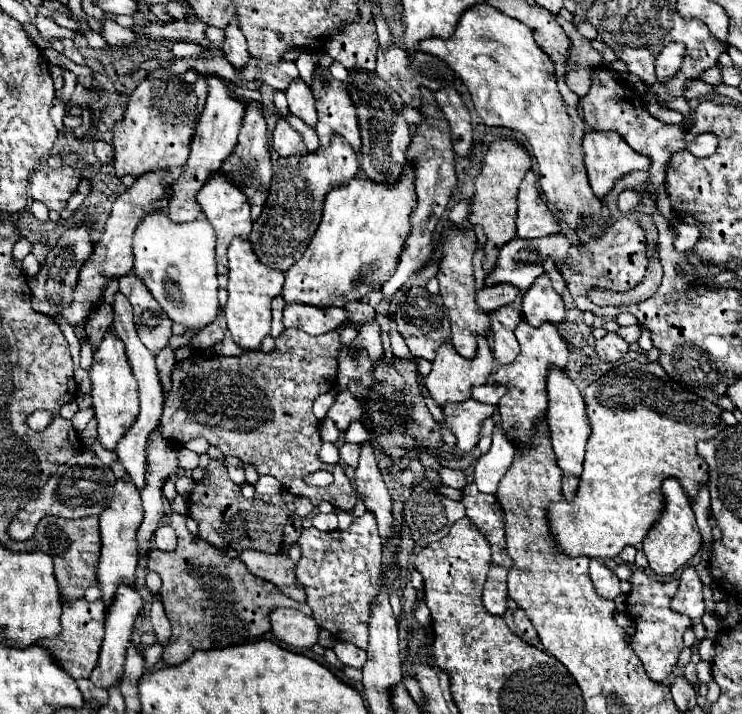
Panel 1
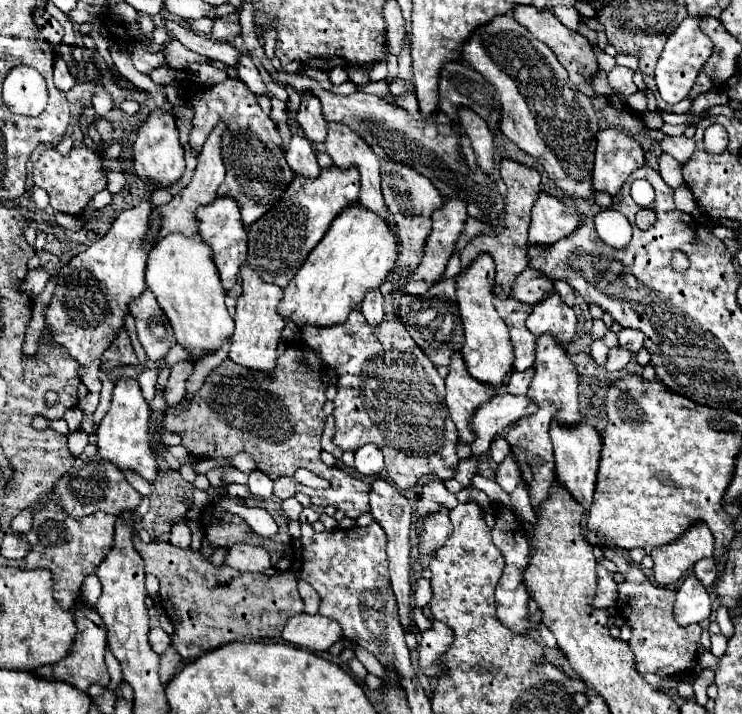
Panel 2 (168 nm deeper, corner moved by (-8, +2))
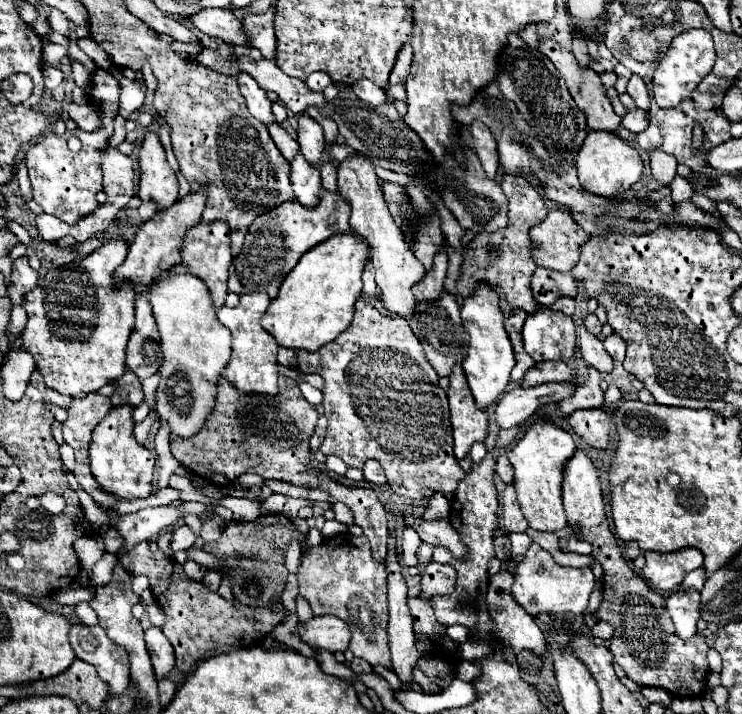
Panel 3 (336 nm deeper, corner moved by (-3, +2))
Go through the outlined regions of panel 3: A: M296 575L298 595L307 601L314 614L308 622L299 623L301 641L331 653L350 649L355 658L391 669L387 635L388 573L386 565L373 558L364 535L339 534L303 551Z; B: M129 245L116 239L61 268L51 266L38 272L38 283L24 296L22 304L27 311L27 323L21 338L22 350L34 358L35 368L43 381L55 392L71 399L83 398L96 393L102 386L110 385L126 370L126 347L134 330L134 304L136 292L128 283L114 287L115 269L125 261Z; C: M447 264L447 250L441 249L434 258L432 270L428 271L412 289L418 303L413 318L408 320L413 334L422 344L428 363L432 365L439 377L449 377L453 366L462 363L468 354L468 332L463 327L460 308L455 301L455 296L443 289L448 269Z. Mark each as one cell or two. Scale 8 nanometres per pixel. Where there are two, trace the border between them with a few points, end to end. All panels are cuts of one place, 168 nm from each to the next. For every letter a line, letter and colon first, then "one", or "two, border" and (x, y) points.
A: two, border (314, 617), (326, 613), (337, 615), (349, 628), (351, 634), (350, 648)
B: one
C: two, border (444, 291), (437, 299), (418, 302)

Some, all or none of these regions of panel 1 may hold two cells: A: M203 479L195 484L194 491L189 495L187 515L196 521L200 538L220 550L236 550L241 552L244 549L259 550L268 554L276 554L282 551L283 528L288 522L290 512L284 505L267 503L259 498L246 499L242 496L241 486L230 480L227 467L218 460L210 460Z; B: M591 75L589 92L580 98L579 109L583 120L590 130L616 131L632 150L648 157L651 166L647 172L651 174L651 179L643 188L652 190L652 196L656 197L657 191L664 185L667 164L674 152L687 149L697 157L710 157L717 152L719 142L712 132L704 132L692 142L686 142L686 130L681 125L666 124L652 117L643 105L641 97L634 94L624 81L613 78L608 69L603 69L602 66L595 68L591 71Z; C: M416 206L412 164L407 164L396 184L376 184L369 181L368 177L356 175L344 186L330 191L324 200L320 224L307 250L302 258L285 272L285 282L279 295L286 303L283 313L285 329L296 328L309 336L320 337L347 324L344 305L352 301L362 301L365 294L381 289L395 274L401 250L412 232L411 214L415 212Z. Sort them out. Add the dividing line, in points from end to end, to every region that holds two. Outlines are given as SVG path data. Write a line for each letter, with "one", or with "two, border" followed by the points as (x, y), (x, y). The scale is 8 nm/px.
A: one
B: one
C: two, border (286, 303), (296, 302), (314, 305), (318, 308), (329, 306), (342, 308)

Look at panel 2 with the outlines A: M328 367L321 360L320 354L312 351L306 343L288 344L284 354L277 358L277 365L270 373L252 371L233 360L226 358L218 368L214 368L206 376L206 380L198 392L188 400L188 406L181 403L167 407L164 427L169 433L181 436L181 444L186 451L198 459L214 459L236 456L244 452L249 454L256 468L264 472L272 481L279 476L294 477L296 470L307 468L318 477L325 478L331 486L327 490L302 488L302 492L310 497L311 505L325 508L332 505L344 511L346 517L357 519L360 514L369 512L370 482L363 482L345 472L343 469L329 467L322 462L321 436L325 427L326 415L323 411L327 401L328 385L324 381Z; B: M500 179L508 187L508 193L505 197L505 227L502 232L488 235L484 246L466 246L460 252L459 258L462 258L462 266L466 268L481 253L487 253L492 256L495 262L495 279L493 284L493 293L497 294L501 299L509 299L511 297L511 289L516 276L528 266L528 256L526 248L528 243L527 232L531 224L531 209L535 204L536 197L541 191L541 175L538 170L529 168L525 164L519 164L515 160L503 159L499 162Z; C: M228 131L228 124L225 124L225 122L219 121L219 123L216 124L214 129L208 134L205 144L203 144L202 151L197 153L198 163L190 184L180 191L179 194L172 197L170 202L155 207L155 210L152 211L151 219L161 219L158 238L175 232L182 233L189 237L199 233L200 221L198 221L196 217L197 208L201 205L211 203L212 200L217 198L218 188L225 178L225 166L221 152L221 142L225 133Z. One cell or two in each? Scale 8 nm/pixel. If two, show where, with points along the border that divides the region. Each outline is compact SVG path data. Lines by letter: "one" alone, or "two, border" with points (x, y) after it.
A: one
B: one
C: one

